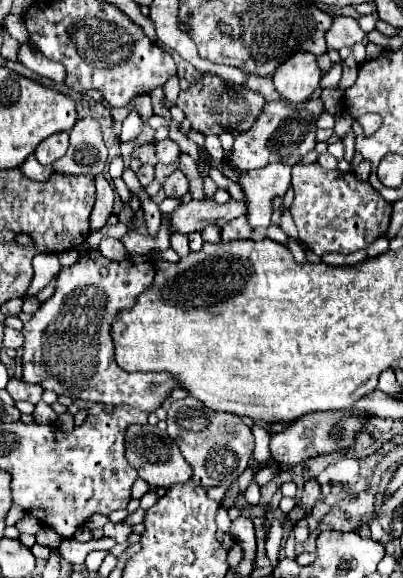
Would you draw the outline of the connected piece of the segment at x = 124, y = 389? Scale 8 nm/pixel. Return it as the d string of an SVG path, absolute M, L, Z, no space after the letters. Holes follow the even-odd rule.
M136 254L136 256L132 256L130 260L122 260L122 262L114 262L114 260L100 260L102 256L82 256L80 258L80 262L76 262L74 266L68 266L68 268L62 268L60 270L60 274L58 274L58 278L56 278L56 290L54 290L54 294L46 300L46 302L42 302L40 304L40 308L34 312L34 316L32 316L32 320L30 322L26 322L24 324L24 328L22 328L22 334L24 334L24 338L26 338L26 342L24 342L24 356L22 356L22 360L24 360L24 382L30 382L30 384L40 384L44 390L54 390L56 394L66 394L66 396L70 396L72 400L88 400L88 402L98 402L98 404L130 404L130 406L134 406L134 408L138 408L138 410L142 410L142 412L154 412L154 410L158 410L160 406L162 406L162 402L172 394L172 390L178 386L176 384L176 378L170 378L170 374L166 372L146 372L146 374L142 374L142 372L126 372L126 370L122 370L120 366L118 366L118 362L116 362L116 358L114 358L114 342L112 342L112 326L114 326L114 322L118 320L118 314L122 312L122 310L132 310L134 308L134 304L138 302L138 296L144 292L144 290L148 290L150 286L152 286L152 280L154 280L154 274L156 274L156 266L154 266L154 260L150 258L150 256L140 256L140 254ZM102 266L106 266L108 268L108 276L100 276L100 268Z

